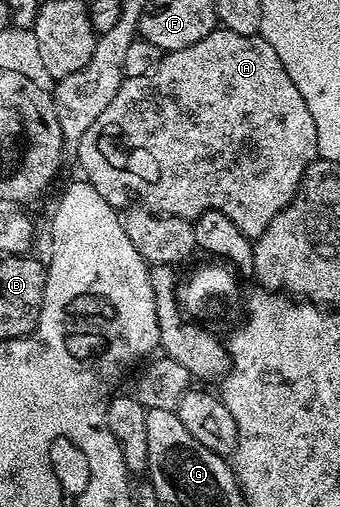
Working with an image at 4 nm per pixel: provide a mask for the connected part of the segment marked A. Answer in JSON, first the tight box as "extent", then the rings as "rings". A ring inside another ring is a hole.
{"extent":[74,27,318,239],"rings":[[[217,27],[213,33],[206,35],[206,39],[198,39],[190,47],[182,47],[173,53],[164,53],[160,61],[150,71],[142,75],[125,77],[124,82],[118,87],[118,95],[110,99],[110,107],[90,123],[90,131],[82,135],[80,146],[74,151],[75,156],[80,156],[80,169],[83,180],[88,181],[110,203],[112,208],[120,211],[133,204],[132,197],[137,197],[139,204],[145,209],[161,214],[165,217],[186,217],[197,219],[209,209],[216,209],[226,215],[238,230],[245,236],[255,239],[270,227],[270,219],[278,215],[292,199],[302,175],[308,170],[310,162],[318,157],[318,131],[314,127],[314,115],[310,115],[310,107],[306,107],[306,99],[298,95],[298,87],[294,87],[294,79],[286,75],[286,67],[282,67],[282,59],[278,59],[274,47],[266,43],[266,39],[259,35],[238,35],[238,31],[230,31]]]}

